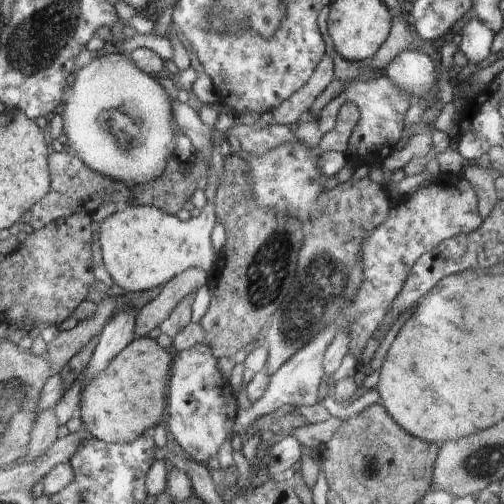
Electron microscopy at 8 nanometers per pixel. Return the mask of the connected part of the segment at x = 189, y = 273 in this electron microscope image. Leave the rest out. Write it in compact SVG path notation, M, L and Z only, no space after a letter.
M191 267L177 277L166 283L166 286L160 290L160 294L152 300L149 304L144 306L137 314L135 333L140 337L146 337L146 334L154 328L158 327L178 305L178 302L185 298L188 294L196 293L199 287L207 284L207 273L199 267Z

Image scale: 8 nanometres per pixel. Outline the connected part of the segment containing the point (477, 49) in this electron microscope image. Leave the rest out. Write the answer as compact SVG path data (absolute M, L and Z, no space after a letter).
M474 15L462 28L462 44L460 50L470 59L475 66L481 66L482 60L490 54L493 30L482 20Z

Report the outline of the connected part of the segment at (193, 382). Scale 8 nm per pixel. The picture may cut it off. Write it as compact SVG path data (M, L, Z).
M208 345L194 346L189 350L176 353L173 377L169 387L168 428L174 440L194 461L207 464L210 458L220 458L226 450L226 442L235 436L234 426L242 406L238 406L239 389L234 389L226 370L218 366L213 348Z

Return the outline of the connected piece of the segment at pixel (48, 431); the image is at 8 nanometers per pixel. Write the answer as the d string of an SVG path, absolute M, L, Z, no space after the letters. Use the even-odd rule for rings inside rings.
M47 409L35 418L32 437L30 438L30 449L26 456L27 461L41 458L57 440L57 417L52 409Z

